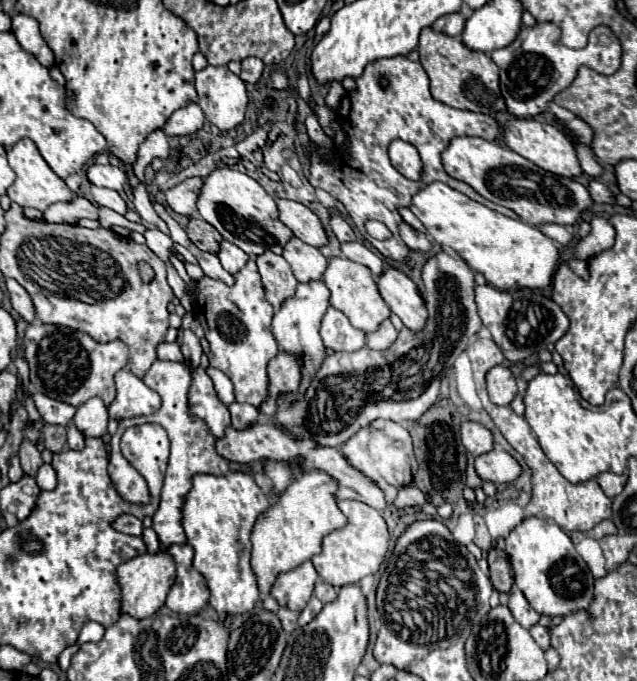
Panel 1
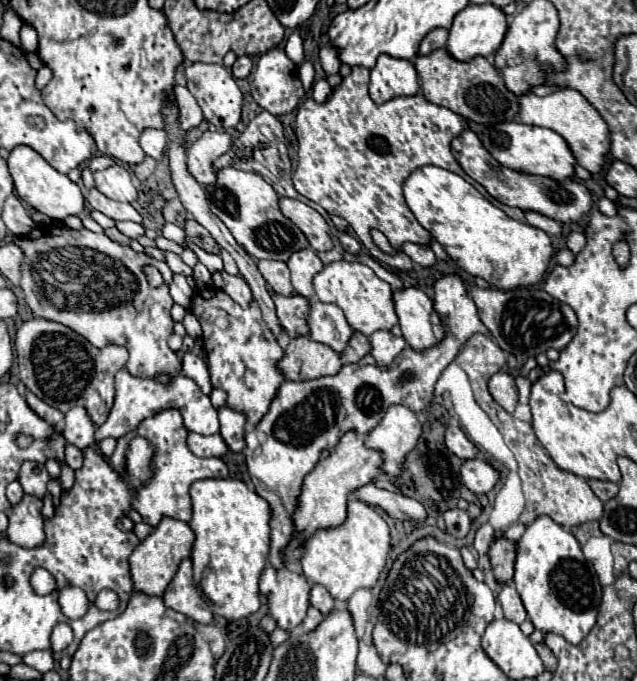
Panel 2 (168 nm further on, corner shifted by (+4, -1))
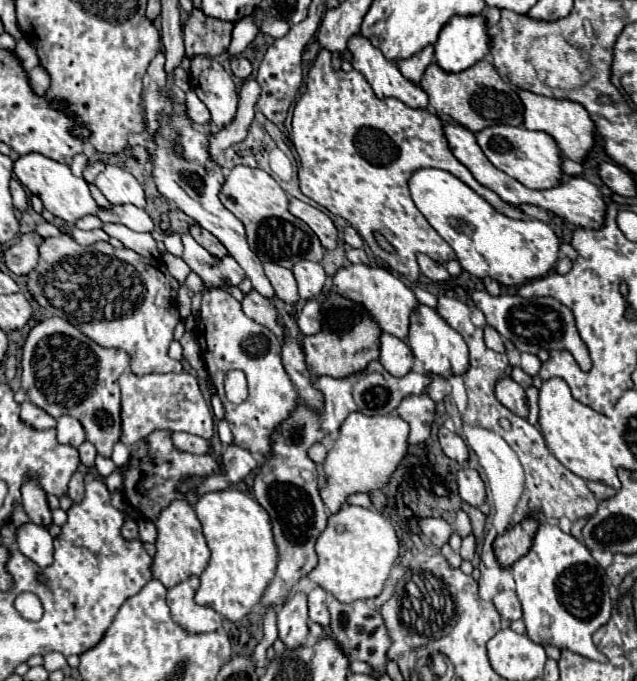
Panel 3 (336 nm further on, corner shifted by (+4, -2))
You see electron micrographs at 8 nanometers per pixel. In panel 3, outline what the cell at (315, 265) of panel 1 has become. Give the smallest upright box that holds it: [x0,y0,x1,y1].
[292,261,326,299]

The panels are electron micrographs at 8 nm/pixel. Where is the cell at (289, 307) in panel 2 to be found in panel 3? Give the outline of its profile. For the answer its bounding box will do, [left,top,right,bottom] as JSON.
[150,85,274,299]

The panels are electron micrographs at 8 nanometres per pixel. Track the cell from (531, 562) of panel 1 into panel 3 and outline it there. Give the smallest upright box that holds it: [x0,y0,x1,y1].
[511,523,612,661]

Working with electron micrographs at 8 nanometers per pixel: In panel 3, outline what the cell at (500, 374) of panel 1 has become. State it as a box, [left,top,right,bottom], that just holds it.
[496,377,528,417]

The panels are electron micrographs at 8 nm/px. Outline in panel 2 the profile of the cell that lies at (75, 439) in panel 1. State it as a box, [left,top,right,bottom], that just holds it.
[64,444,82,468]

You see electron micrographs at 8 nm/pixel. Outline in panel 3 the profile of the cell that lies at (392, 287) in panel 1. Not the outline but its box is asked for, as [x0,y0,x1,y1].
[408,305,470,377]

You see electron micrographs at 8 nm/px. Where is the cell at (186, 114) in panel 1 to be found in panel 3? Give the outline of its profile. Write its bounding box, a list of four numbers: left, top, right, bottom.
[186,89,210,125]

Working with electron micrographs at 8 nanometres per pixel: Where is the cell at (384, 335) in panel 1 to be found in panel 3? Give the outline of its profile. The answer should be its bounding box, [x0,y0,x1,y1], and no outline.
[380,333,414,377]

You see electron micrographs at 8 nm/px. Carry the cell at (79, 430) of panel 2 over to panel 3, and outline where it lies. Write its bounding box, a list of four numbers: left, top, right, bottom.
[56,415,86,447]

